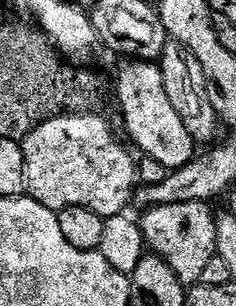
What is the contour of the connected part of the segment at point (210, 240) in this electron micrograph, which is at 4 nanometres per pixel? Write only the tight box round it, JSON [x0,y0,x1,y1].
[139,202,218,288]

